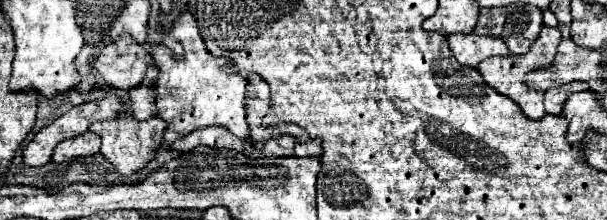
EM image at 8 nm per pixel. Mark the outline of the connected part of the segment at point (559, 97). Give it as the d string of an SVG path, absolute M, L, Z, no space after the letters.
M572 82L572 84L566 84L566 86L558 86L558 88L552 88L544 94L544 104L546 104L546 112L552 114L552 116L560 116L562 108L564 108L564 102L570 94L574 92L584 92L588 90L586 84L582 82Z

